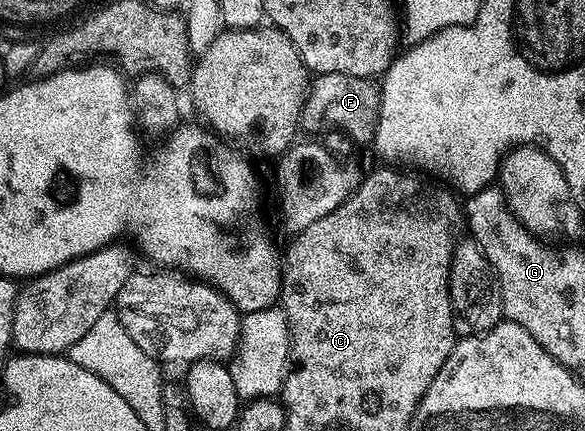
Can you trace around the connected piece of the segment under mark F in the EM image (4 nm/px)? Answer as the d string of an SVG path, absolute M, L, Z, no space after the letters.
M319 73L312 78L309 86L309 96L301 112L300 128L309 132L306 134L317 135L313 133L321 133L330 125L333 131L348 137L358 146L368 146L377 130L380 106L381 90L370 78Z

